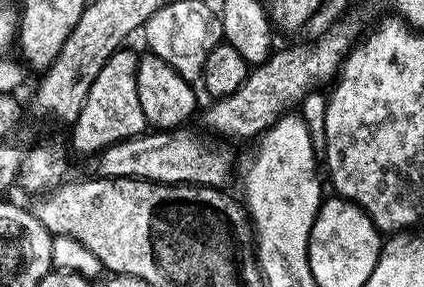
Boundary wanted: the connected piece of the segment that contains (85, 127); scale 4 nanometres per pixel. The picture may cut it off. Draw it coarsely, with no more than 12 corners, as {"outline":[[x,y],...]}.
{"outline":[[137,53],[108,56],[74,146],[97,155],[147,129]]}

